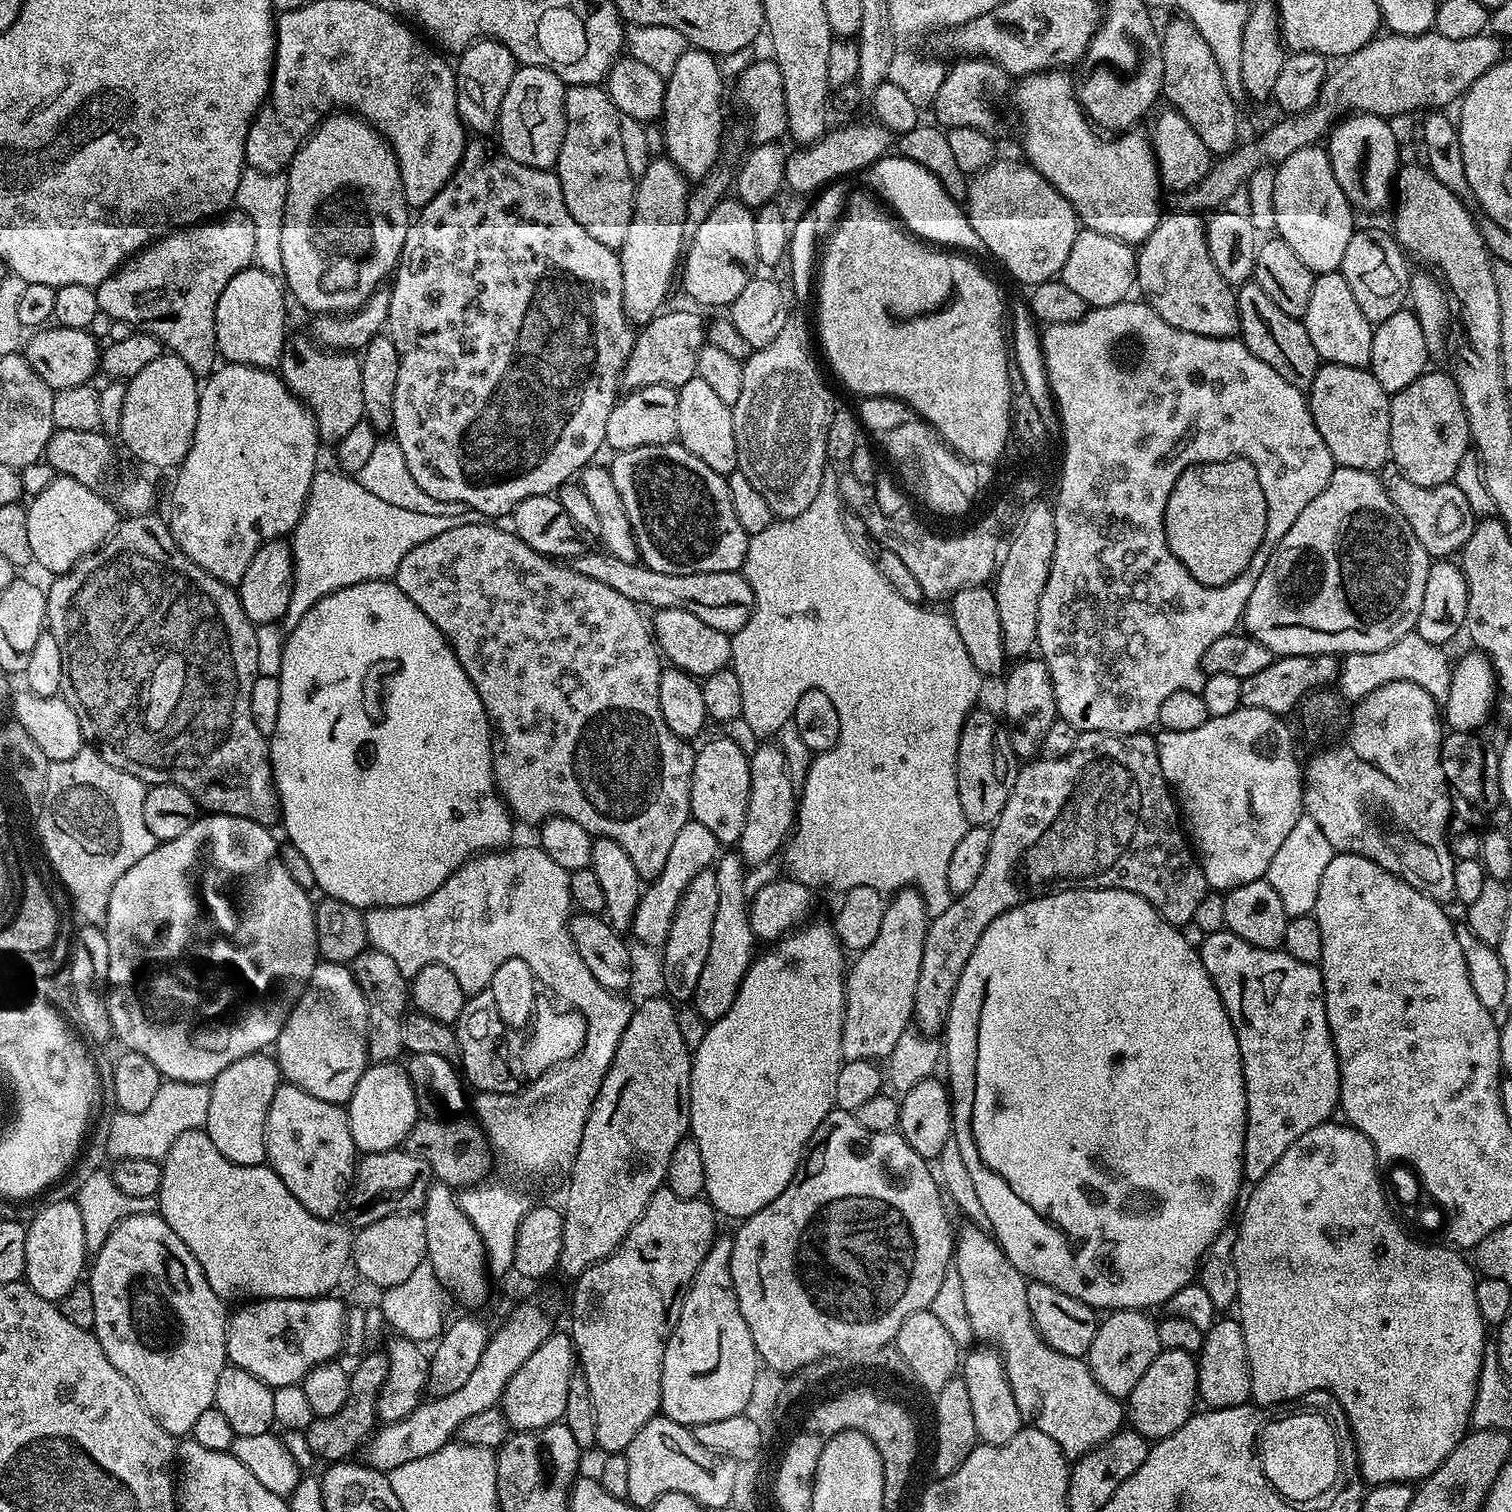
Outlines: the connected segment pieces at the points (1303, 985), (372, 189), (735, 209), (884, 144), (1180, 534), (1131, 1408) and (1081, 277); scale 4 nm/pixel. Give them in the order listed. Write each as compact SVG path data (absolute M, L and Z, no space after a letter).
M1227 930L1207 933L1198 951L1202 958L1202 966L1206 966L1206 974L1210 974L1210 978L1214 982L1214 986L1218 990L1222 1002L1226 1006L1228 1016L1232 1020L1232 1025L1236 1031L1236 1037L1238 1038L1240 1053L1242 1054L1242 1070L1244 1071L1246 1102L1248 1103L1246 1134L1244 1135L1243 1179L1245 1181L1255 1182L1261 1180L1263 1176L1276 1165L1278 1158L1282 1158L1282 1154L1286 1154L1286 1150L1290 1150L1290 1146L1294 1146L1294 1142L1298 1142L1298 1138L1302 1138L1302 1134L1306 1134L1306 1130L1325 1123L1325 1121L1331 1117L1328 1115L1330 1115L1332 1111L1335 1113L1340 1103L1340 1059L1336 1056L1336 1047L1332 1041L1332 1031L1326 1022L1322 974L1320 973L1319 967L1315 964L1298 962L1298 958L1290 958L1290 954L1283 950L1259 948L1250 942L1246 942L1242 938L1238 938Z
M340 110L321 119L312 135L294 154L286 175L288 193L282 222L282 280L287 291L296 295L293 296L295 303L312 314L356 311L395 273L408 233L410 209L392 147L363 116Z
M735 198L722 199L714 210L710 210L706 222L698 226L694 238L687 241L686 253L682 258L684 292L696 304L723 309L732 304L738 294L742 294L746 282L757 275L759 264L753 209Z
M856 122L845 123L848 124L845 128L833 127L812 144L796 150L800 152L793 151L786 162L785 185L789 189L792 187L796 192L813 191L812 193L815 193L841 178L850 177L848 175L851 172L863 173L876 160L884 158L889 149L893 147L893 133L887 132L882 125L875 122L852 123Z
M1244 457L1188 467L1175 483L1164 511L1164 533L1168 548L1196 581L1212 587L1229 584L1248 568L1264 540L1267 525L1265 492L1258 480L1257 468Z
M1161 1350L1156 1355L1146 1374L1138 1378L1138 1386L1126 1397L1126 1420L1131 1431L1155 1442L1174 1434L1193 1416L1198 1408L1197 1363L1197 1357L1186 1350Z
M1089 228L1077 231L1074 246L1070 246L1070 258L1060 271L1059 279L1070 290L1076 291L1092 308L1105 308L1123 304L1129 299L1136 284L1136 252L1133 245L1118 238L1110 238L1101 232Z

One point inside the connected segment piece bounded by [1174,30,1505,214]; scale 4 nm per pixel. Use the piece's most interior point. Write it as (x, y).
(1393, 74)

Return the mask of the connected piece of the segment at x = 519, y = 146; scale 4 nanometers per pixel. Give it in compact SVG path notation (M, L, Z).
M542 66L517 67L514 78L510 78L510 90L506 90L506 98L502 98L498 125L500 151L514 158L514 162L522 162L522 166L555 169L564 137L565 87L558 74Z

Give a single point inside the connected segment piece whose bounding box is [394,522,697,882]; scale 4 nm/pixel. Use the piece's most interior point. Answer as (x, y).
(568, 670)

